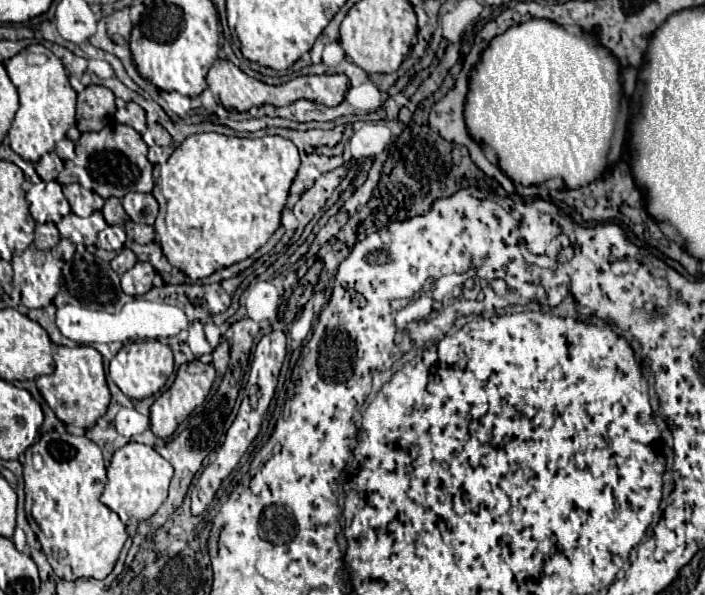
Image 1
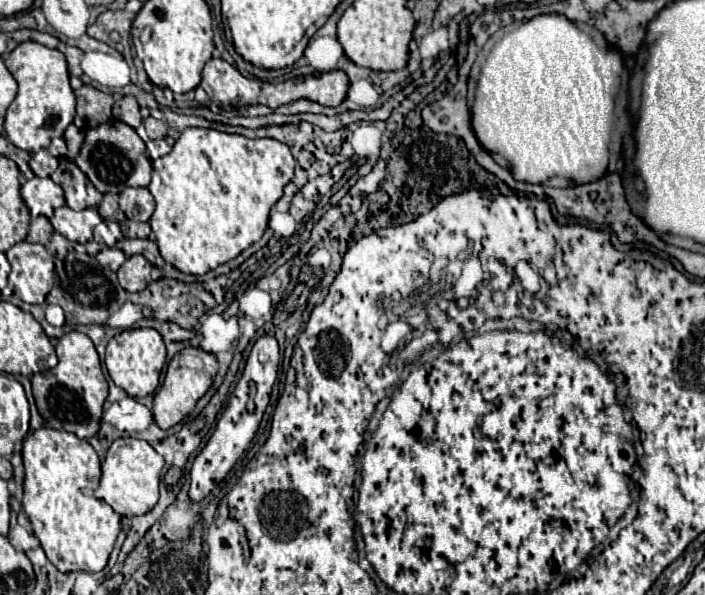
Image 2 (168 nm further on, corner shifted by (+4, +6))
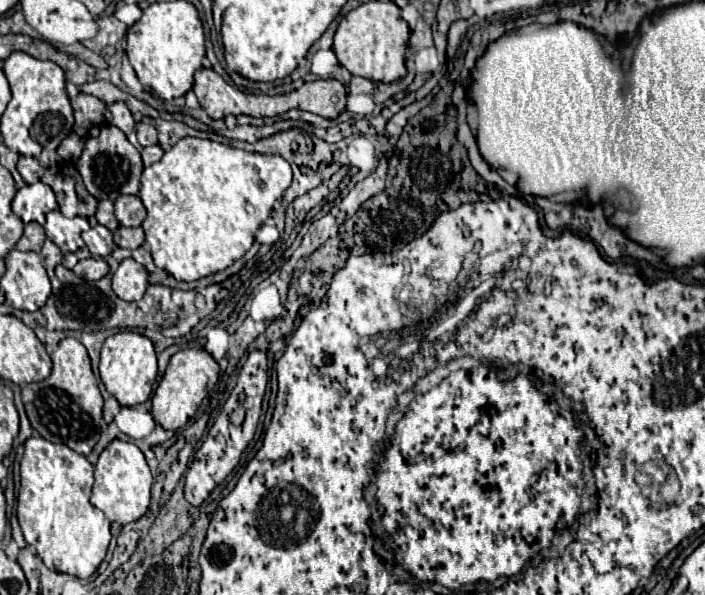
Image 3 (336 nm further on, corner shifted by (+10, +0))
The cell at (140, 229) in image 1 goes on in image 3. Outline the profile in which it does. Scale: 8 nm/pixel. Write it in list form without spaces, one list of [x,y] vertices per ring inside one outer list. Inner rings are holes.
[[[120,226],[120,228],[114,232],[114,242],[116,242],[120,248],[128,248],[128,250],[140,248],[140,246],[144,244],[142,227],[128,228],[126,226]]]

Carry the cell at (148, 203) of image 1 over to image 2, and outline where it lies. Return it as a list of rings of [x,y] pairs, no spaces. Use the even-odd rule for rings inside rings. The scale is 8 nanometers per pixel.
[[[126,188],[120,192],[120,210],[128,220],[148,222],[154,212],[154,198],[148,188]]]

